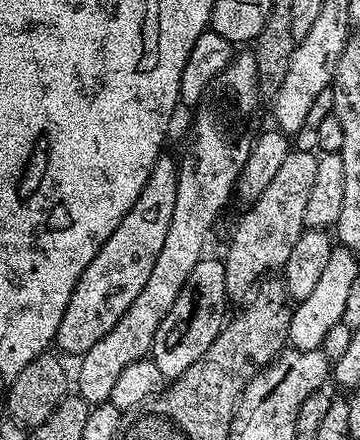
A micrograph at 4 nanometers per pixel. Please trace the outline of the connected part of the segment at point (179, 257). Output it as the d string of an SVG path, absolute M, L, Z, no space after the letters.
M236 54L229 66L207 86L207 92L194 108L195 152L191 155L191 163L182 164L177 201L173 205L173 221L169 221L169 234L165 236L157 265L153 265L153 273L149 273L145 289L141 289L137 301L133 301L133 305L125 311L125 317L121 317L121 321L78 360L77 394L88 405L108 402L113 385L117 385L117 377L121 377L133 361L150 356L157 327L165 321L169 309L173 309L173 301L177 301L177 293L181 293L185 281L189 281L189 273L193 273L197 261L204 258L203 246L223 206L233 199L241 169L253 150L250 142L238 143L238 139L250 129L259 111L259 99L261 92L254 54Z

